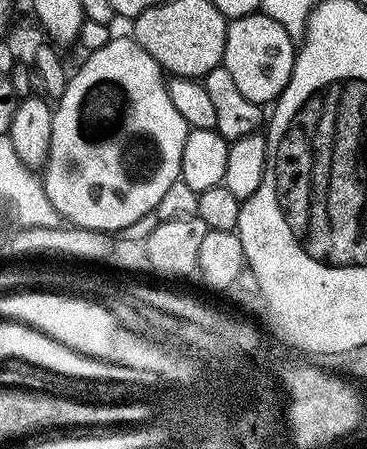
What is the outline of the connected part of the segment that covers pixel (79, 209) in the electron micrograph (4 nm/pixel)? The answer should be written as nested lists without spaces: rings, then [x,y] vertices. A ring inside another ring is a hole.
[[[113,37],[105,45],[101,45],[101,49],[90,52],[86,56],[87,60],[76,69],[75,73],[73,71],[70,74],[67,87],[63,90],[63,96],[57,100],[53,107],[49,151],[46,164],[41,171],[43,188],[49,201],[53,201],[53,209],[57,209],[59,216],[68,224],[100,233],[122,232],[129,225],[133,225],[133,221],[137,221],[137,217],[145,217],[145,213],[156,210],[159,204],[172,194],[171,186],[177,183],[180,178],[182,149],[185,147],[189,132],[185,117],[181,117],[181,113],[177,113],[177,109],[173,109],[173,103],[169,101],[165,86],[165,72],[159,62],[153,57],[149,57],[149,53],[145,53],[145,49],[141,49],[141,45],[137,45],[137,41],[133,37],[126,38]]]

